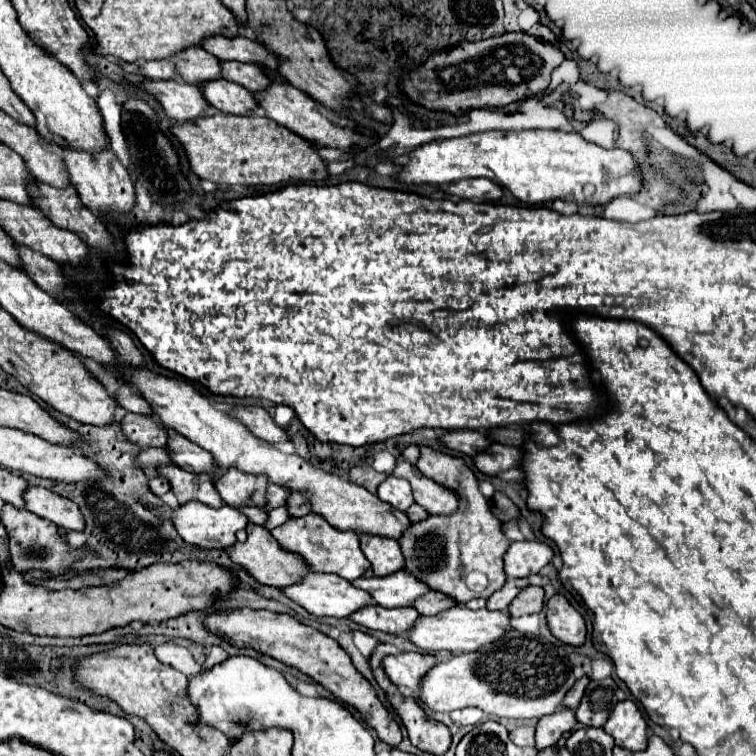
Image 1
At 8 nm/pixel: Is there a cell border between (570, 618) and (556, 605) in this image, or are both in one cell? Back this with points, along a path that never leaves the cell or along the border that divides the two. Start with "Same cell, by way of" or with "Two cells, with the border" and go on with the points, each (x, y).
Same cell, by way of (561, 612)

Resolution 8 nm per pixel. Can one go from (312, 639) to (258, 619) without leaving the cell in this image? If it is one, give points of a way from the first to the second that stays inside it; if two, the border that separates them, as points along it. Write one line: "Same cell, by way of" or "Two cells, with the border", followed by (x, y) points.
Same cell, by way of (286, 629)

